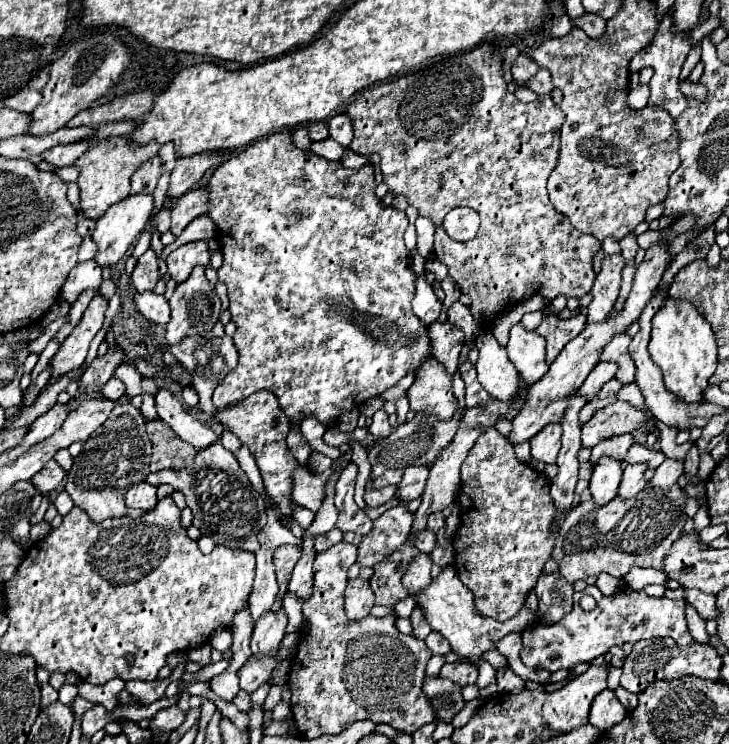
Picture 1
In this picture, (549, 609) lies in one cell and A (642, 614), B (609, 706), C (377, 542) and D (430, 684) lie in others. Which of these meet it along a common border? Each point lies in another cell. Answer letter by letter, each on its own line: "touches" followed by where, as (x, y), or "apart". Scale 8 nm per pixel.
A: touches (561, 617)
B: apart
C: apart
D: apart

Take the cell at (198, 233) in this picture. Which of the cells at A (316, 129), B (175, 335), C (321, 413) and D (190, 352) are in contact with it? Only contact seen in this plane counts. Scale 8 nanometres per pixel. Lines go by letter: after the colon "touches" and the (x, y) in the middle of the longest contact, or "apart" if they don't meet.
A: apart
B: apart
C: touches (213, 222)
D: apart

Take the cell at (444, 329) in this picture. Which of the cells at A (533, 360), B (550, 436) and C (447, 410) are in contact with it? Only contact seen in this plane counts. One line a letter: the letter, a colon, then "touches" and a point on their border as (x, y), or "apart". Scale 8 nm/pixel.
A: apart
B: apart
C: touches (443, 364)

